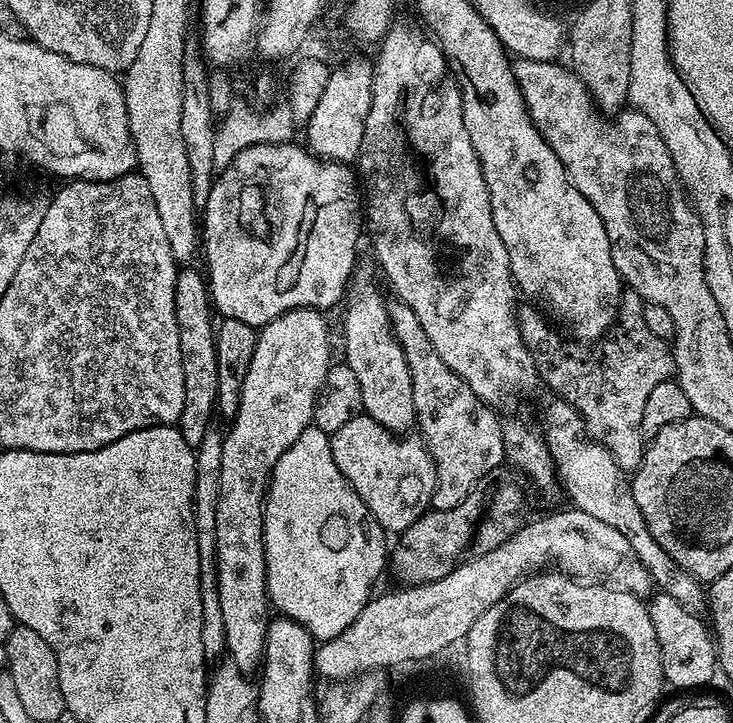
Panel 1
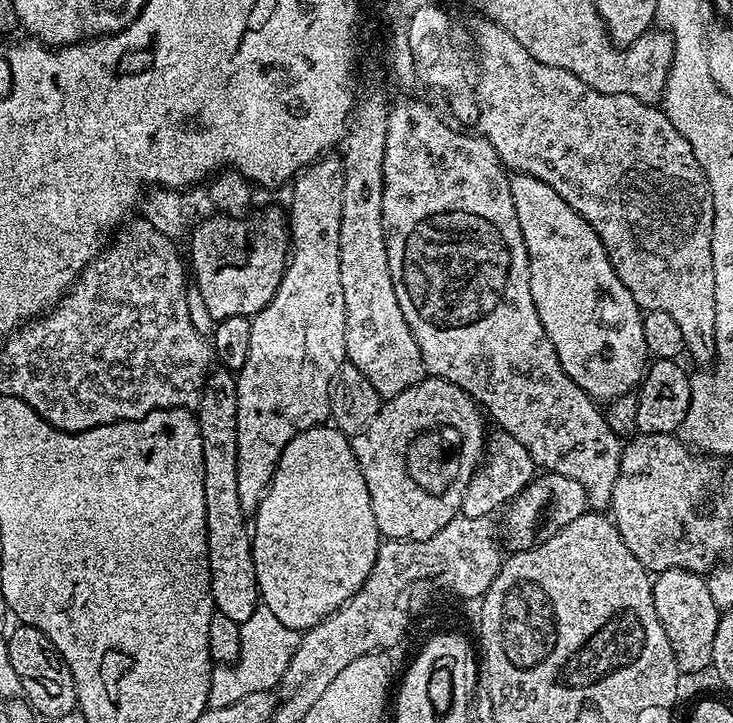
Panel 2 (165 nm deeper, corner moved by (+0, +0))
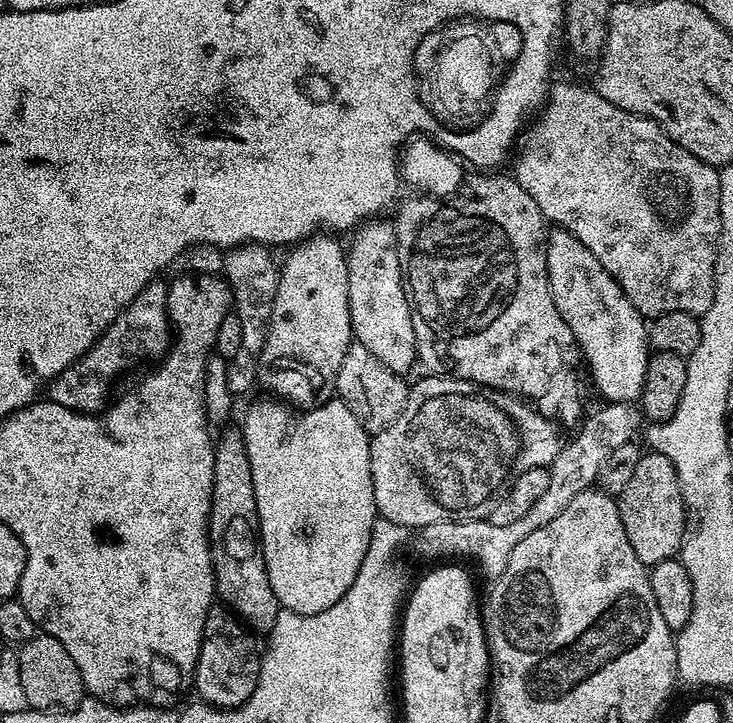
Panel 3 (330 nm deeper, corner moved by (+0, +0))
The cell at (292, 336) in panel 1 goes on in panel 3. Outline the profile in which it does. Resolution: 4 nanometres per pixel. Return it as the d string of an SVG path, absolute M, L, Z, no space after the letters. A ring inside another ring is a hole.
M332 234L307 236L291 249L292 252L279 265L277 293L274 294L273 309L270 310L268 333L265 346L256 365L259 387L269 388L280 396L285 396L300 410L317 408L333 399L336 391L338 366L346 350L354 343L350 322L350 302L348 301L348 258L345 245L339 244Z

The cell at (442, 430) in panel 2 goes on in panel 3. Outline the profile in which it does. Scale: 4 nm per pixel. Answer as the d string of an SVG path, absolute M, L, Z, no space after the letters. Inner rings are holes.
M435 374L425 375L425 380L420 380L417 384L413 383L408 389L408 397L406 398L406 406L402 410L402 414L398 414L398 418L394 418L394 422L390 422L390 426L386 426L380 432L375 433L370 440L370 474L372 475L372 481L374 482L374 502L376 503L377 513L383 519L390 522L398 522L405 530L419 530L430 526L431 524L437 524L443 520L478 520L487 517L491 512L493 504L496 503L498 497L505 491L506 485L513 479L514 474L519 474L530 470L531 468L547 468L548 465L554 462L554 458L559 454L562 447L562 439L560 440L561 429L558 427L557 421L547 417L543 412L537 412L535 407L531 403L525 402L520 398L513 398L509 393L497 392L494 388L484 388L480 384L472 384L469 380L458 380L455 376L438 376Z

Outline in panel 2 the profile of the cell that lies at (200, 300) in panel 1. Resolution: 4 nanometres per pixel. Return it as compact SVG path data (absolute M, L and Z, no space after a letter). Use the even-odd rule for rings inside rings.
M213 367L206 379L204 389L200 392L200 407L195 409L196 421L200 424L202 438L202 458L204 459L204 489L206 490L206 526L208 527L208 565L210 566L210 590L216 612L234 618L236 624L246 622L250 614L261 603L260 587L256 581L254 558L252 557L252 537L242 502L238 502L236 490L236 459L238 458L238 394L236 393L236 376L229 369Z

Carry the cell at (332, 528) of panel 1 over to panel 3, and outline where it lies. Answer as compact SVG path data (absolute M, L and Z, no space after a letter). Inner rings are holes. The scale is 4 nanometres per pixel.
M333 398L317 408L309 408L297 424L288 420L271 420L264 412L252 412L242 423L246 454L250 458L250 470L254 478L254 498L258 502L258 518L260 519L260 551L264 554L266 574L270 578L270 590L274 590L274 598L280 608L294 610L294 614L322 614L322 610L330 610L346 590L354 582L358 570L364 561L366 550L370 546L370 534L374 522L378 519L374 502L374 482L370 474L370 434L358 422L358 418L346 406L344 401Z

